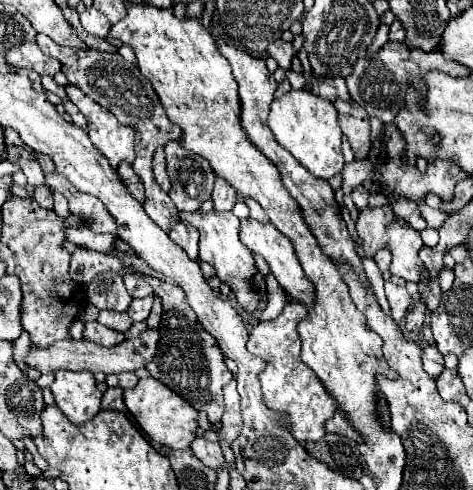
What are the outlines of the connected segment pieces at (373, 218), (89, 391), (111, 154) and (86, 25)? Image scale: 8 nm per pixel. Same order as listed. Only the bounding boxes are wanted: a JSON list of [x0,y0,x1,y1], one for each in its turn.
[[357,205,423,283],[51,371,103,425],[65,85,135,167],[79,7,111,37]]

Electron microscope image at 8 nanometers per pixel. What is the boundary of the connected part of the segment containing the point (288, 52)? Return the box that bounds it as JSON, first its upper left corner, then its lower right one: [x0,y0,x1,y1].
[267,41,293,71]

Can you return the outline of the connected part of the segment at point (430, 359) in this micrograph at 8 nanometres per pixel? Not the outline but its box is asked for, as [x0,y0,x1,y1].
[423,345,445,379]

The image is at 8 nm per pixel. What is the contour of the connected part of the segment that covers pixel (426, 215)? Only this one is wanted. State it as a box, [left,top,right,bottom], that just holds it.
[418,202,448,230]

